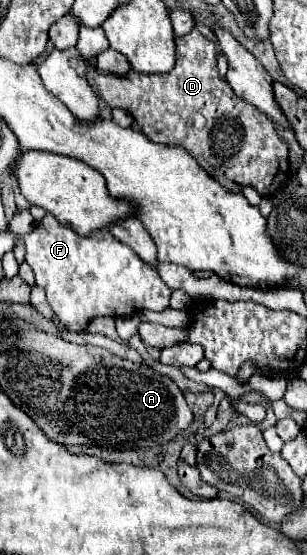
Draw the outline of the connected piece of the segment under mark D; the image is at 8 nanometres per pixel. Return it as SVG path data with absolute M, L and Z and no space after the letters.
M198 29L176 39L176 65L162 75L144 75L128 69L126 75L100 73L86 67L86 79L98 97L134 117L140 131L154 143L180 145L214 179L228 179L240 187L250 185L262 197L272 195L288 175L288 149L276 135L272 119L240 99L218 77L218 49Z

